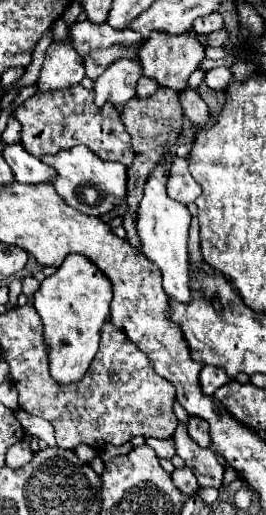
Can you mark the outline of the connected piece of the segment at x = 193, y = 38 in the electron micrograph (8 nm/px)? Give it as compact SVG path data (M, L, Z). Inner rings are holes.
M155 31L141 45L137 57L141 59L143 75L157 79L157 83L161 83L161 87L171 87L175 91L183 91L187 87L189 75L197 69L199 61L205 57L203 51L205 49L203 49L203 45L199 43L197 35L193 31L185 31L181 35L169 35L169 33L163 33L163 31Z

